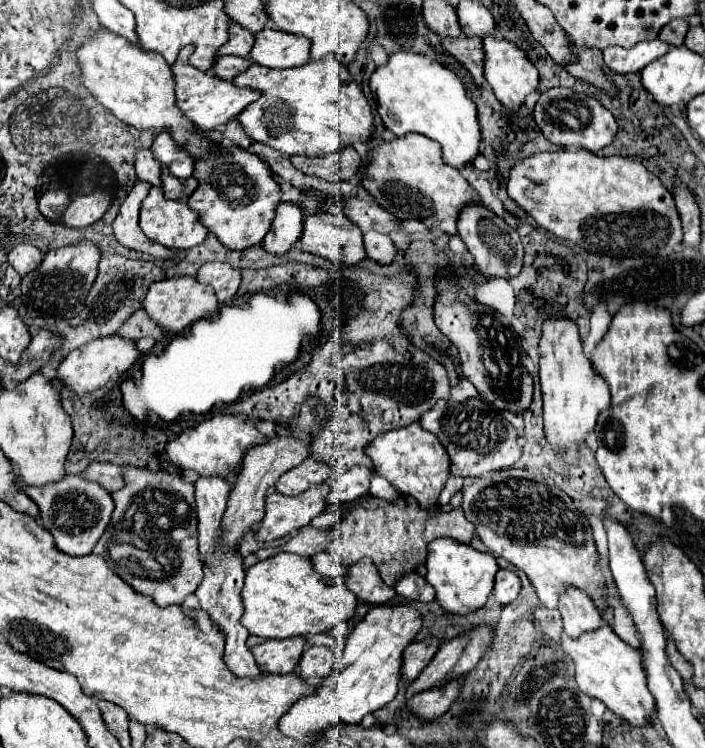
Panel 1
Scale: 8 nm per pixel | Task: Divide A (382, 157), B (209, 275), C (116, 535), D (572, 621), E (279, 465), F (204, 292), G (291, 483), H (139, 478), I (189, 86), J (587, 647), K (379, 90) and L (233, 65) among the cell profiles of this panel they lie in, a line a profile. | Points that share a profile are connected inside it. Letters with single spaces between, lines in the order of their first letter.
A
B
C H
D
E
F
G
I
J
K
L

